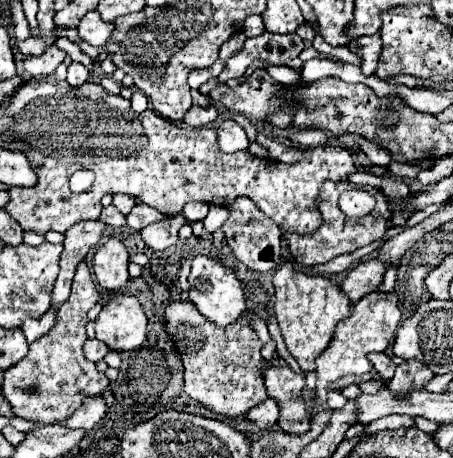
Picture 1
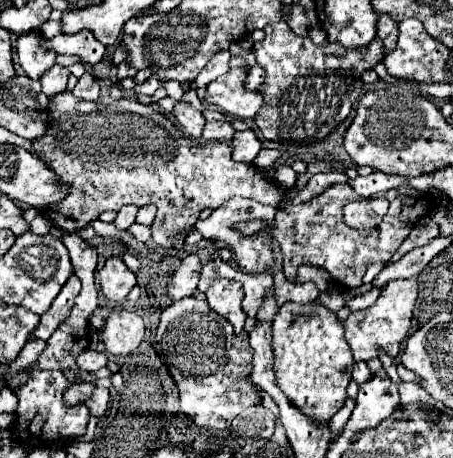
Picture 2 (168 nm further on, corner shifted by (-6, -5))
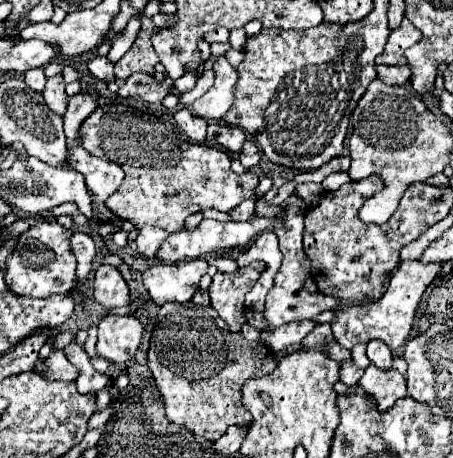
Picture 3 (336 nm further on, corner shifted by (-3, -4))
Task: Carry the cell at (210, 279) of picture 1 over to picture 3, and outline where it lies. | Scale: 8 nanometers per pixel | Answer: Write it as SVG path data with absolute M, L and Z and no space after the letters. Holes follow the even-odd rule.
M253 262L249 266L239 268L239 272L235 274L217 272L213 276L213 284L209 288L211 306L227 322L231 332L239 332L245 324L245 294L253 288L257 278L265 270L265 262Z

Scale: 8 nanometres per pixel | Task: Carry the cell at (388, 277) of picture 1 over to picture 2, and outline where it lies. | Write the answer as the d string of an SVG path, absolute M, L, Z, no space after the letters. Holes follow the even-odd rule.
M373 288L371 291L363 295L352 298L348 302L348 307L351 310L351 312L356 312L365 309L366 307L370 307L371 305L373 305L376 302L377 297L379 295L380 295L379 289Z

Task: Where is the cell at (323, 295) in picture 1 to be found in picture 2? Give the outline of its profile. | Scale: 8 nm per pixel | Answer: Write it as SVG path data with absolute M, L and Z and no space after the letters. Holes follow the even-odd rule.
M288 301L274 317L272 335L276 383L306 415L320 423L328 423L330 417L344 405L346 387L352 379L354 359L344 339L344 323L334 311L318 301L304 305Z

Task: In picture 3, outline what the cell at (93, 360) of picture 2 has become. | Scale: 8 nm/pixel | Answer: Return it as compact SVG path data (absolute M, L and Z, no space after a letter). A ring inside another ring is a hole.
M53 350L45 360L45 370L37 374L41 374L47 380L75 380L77 378L77 368L67 360L67 356L63 354L63 350Z

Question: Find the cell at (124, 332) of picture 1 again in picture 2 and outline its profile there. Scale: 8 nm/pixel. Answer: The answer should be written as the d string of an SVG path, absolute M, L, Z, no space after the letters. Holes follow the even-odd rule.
M114 309L102 329L102 341L110 355L130 355L144 341L146 327L138 313Z

